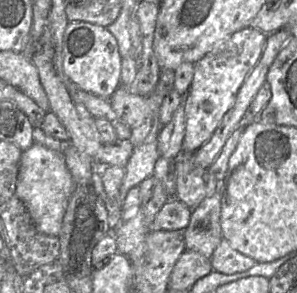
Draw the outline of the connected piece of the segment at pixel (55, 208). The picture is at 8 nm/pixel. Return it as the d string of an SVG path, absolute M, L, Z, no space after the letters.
M36 143L22 151L16 180L16 195L27 208L39 232L49 236L59 235L72 186L72 177L62 151L50 150Z

